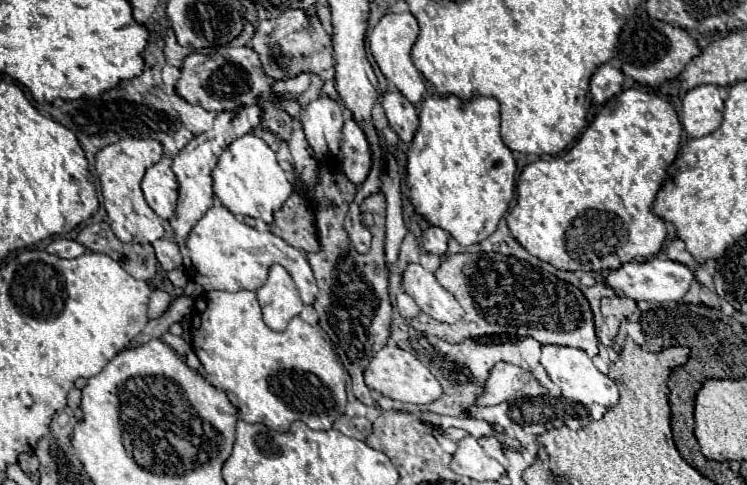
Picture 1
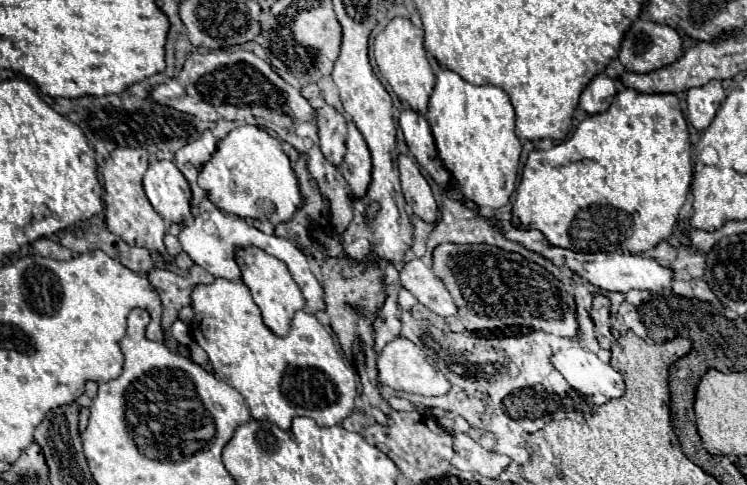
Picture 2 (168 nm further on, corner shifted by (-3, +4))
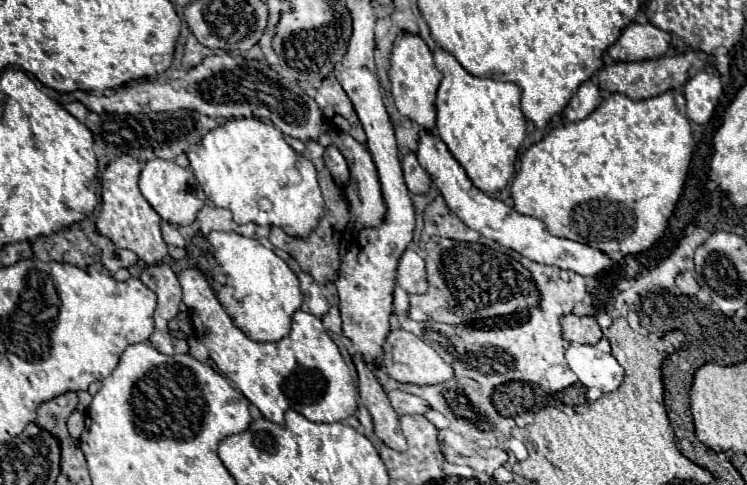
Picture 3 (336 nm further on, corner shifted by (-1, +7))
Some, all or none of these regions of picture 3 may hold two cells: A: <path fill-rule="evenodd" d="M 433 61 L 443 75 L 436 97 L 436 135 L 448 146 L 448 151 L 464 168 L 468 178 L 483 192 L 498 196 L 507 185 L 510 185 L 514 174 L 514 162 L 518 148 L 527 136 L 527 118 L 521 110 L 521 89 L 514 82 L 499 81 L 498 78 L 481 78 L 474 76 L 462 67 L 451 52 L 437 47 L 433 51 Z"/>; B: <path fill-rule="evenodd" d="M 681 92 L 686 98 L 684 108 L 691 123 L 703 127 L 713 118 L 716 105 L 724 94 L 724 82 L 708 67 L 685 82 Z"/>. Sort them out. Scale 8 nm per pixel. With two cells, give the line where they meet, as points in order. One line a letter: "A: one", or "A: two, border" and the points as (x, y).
A: one
B: one

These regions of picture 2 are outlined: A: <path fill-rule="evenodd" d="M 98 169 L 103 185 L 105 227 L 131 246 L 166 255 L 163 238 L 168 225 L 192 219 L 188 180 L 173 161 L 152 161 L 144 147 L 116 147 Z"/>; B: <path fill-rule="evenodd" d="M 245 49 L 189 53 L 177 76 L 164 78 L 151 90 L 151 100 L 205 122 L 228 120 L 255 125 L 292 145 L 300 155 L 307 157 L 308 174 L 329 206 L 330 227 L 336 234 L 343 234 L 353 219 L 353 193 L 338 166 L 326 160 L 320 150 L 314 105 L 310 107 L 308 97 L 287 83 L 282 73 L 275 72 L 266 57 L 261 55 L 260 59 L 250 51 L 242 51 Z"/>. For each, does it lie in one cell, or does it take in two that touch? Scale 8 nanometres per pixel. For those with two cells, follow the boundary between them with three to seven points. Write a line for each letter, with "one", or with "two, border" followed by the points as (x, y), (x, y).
A: two, border (151, 160), (143, 174), (142, 190), (150, 205), (168, 224)
B: one

